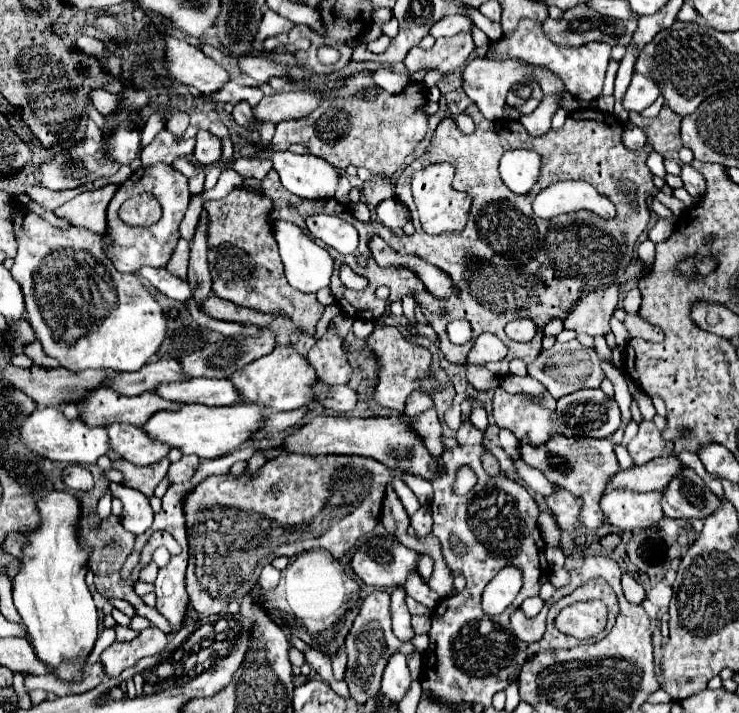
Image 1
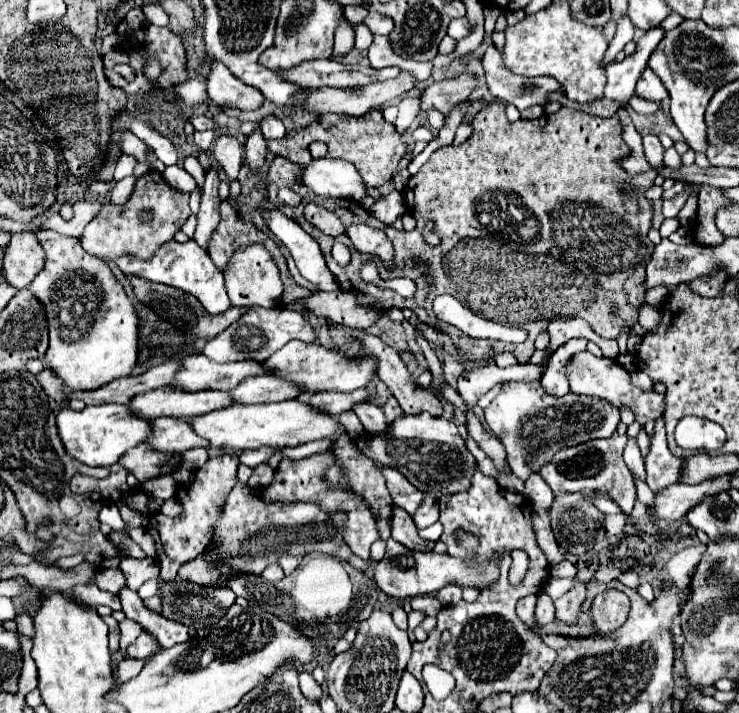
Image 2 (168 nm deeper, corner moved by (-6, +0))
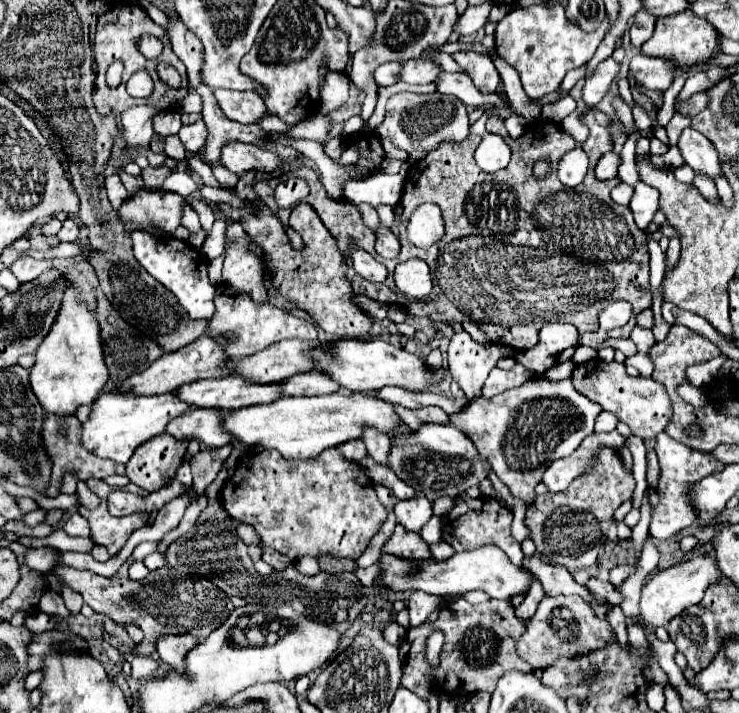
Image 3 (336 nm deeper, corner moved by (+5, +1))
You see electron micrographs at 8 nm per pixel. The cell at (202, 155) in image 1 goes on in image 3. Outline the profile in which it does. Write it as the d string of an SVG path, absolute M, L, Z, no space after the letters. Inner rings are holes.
M232 142L232 144L226 144L222 148L222 158L220 162L232 170L232 172L238 172L238 174L244 174L244 172L264 172L264 174L270 174L274 170L280 168L282 164L282 158L266 148L260 148L260 146L254 146L254 144L242 144L242 142Z

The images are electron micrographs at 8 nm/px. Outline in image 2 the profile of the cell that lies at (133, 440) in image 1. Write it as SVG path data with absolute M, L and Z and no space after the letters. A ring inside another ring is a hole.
M159 417L155 421L149 421L151 433L145 439L145 443L151 443L155 451L165 453L183 453L193 447L207 447L207 441L193 433L189 423L183 419L173 417Z

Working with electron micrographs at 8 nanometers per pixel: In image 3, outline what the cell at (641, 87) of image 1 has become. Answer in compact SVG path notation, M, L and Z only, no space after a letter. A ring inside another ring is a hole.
M638 54L630 62L630 70L634 72L638 84L646 90L664 92L674 80L676 62L668 62L664 58L652 58L646 54Z

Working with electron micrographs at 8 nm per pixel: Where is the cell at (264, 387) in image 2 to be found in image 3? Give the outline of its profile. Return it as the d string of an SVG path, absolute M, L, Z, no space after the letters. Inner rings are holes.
M320 370L296 374L282 382L282 394L284 396L322 396L322 394L334 394L340 390L338 382L332 382L328 374L320 374Z

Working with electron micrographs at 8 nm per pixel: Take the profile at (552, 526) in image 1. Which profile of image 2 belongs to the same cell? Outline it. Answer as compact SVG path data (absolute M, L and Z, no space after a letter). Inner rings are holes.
M537 473L531 475L527 481L525 481L525 493L523 497L533 505L533 507L541 507L541 509L549 509L555 495L553 491L549 489L549 486Z

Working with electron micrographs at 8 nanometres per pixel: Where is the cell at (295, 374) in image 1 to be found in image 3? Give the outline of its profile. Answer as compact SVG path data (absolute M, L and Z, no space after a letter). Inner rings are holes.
M340 340L332 346L332 356L316 350L316 370L330 374L340 386L352 392L372 392L384 386L400 386L410 392L426 392L444 380L442 374L434 372L418 354L396 348L384 340Z

